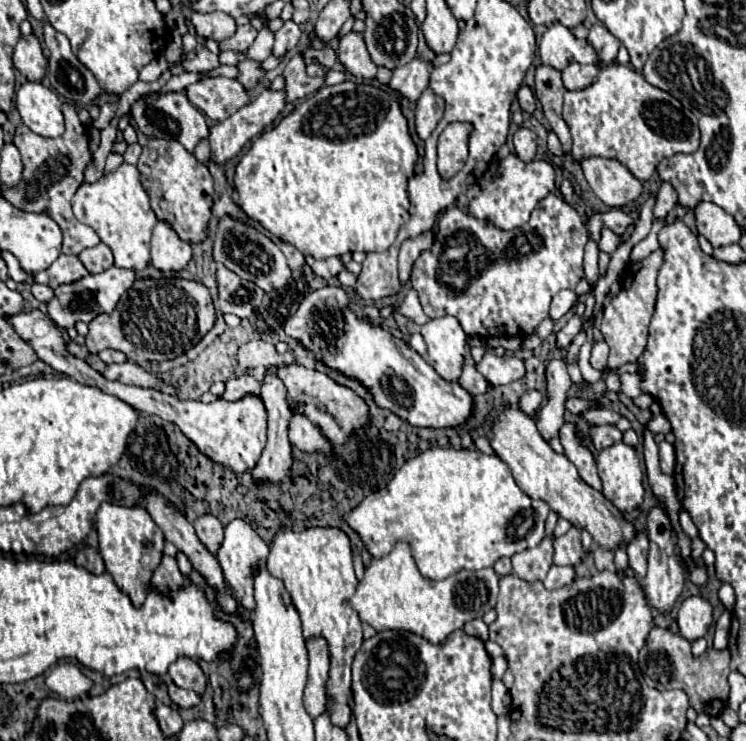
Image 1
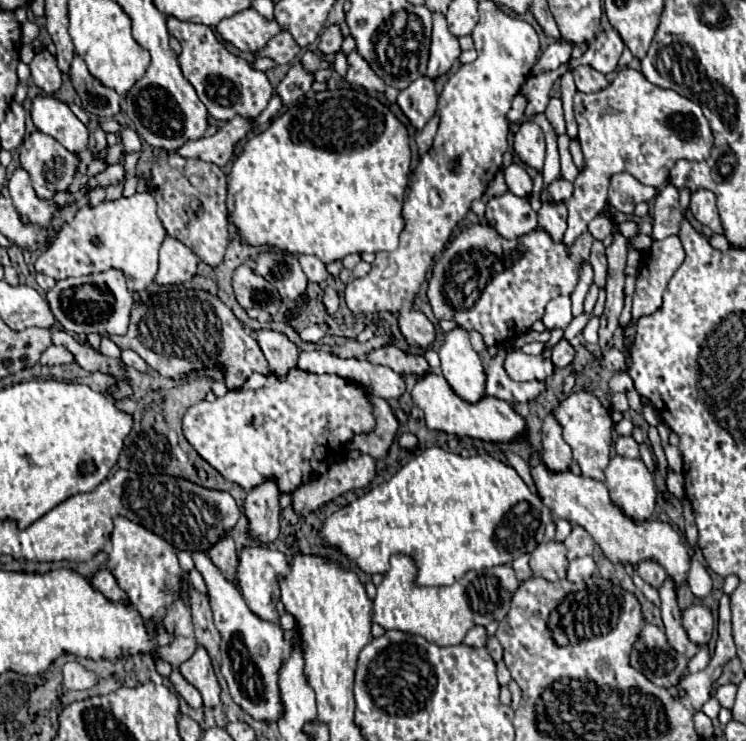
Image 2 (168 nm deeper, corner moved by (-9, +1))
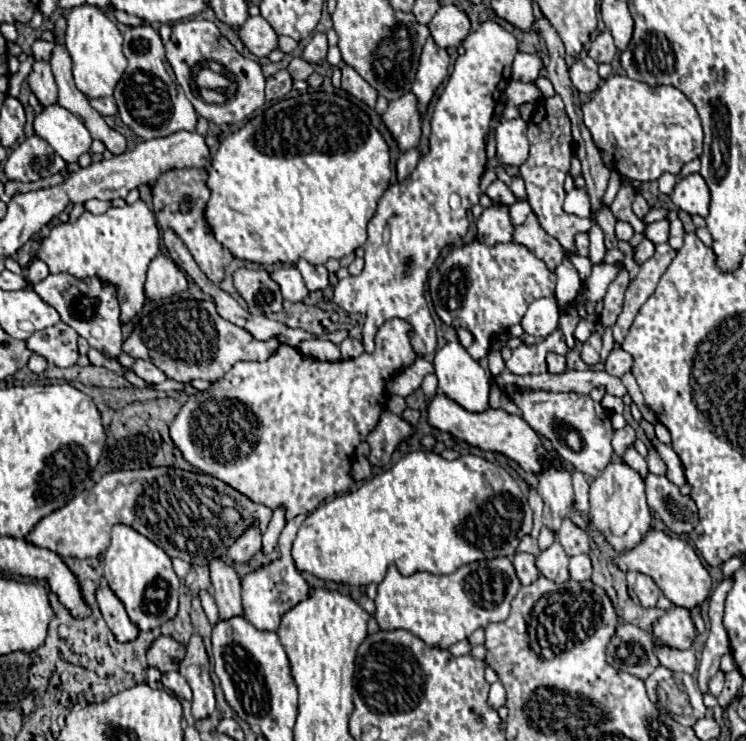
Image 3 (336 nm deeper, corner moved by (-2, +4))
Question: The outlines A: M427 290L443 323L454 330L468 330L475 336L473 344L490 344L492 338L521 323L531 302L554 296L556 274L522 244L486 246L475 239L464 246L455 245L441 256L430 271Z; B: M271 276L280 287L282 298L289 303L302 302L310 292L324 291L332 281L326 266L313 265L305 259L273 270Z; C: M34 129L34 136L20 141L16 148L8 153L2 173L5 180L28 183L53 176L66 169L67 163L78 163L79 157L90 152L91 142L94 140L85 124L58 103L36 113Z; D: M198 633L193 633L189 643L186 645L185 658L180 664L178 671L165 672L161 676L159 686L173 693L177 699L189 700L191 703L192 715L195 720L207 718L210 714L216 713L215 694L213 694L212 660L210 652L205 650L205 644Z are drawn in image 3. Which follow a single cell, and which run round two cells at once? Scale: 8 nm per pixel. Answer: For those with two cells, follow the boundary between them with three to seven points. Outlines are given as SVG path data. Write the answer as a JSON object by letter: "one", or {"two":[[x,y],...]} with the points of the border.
{"A":"one","B":{"two":[[295,265],[302,279],[309,292]]},"C":{"two":[[35,134],[42,137],[66,163]]},"D":{"two":[[178,670],[191,690],[191,700]]}}

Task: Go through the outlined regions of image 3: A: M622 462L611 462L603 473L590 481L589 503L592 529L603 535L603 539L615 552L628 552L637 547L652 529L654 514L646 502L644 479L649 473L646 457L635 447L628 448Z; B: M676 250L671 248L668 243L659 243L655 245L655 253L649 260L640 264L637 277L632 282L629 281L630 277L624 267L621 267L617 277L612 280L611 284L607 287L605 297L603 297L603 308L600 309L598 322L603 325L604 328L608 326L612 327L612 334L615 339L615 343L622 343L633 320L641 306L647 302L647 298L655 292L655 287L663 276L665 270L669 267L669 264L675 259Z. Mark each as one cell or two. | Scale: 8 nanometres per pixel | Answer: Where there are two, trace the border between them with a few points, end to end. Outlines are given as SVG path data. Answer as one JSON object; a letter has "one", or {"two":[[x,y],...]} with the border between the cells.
{"A":{"two":[[622,462],[630,465],[644,478]]},"B":{"two":[[630,282],[624,291],[621,310],[612,327]]}}

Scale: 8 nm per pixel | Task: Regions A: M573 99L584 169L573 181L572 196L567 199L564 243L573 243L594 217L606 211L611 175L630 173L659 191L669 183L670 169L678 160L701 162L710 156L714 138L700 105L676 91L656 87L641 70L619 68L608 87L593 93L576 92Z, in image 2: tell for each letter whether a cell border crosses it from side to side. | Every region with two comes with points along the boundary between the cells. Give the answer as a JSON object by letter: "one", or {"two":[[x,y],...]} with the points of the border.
{"A":"one"}

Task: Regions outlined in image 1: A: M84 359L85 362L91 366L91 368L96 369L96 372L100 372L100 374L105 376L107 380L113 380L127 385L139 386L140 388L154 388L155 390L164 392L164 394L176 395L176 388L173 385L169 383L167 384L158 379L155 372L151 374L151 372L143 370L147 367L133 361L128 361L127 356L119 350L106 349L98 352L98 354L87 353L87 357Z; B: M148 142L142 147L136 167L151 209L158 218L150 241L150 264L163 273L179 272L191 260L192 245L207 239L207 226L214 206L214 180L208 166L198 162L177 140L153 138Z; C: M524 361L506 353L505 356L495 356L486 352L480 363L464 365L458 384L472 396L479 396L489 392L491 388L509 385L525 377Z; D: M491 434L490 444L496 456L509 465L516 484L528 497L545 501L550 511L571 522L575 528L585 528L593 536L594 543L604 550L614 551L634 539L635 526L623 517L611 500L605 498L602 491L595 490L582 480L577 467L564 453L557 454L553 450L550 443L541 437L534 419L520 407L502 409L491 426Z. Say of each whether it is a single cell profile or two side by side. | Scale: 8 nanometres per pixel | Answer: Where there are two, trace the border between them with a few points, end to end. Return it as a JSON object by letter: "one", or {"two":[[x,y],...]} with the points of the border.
{"A":{"two":[[98,354],[107,363],[127,361]]},"B":{"two":[[158,221],[164,221],[181,239],[191,245]]},"C":{"two":[[476,365],[476,369],[493,386]]},"D":"one"}

